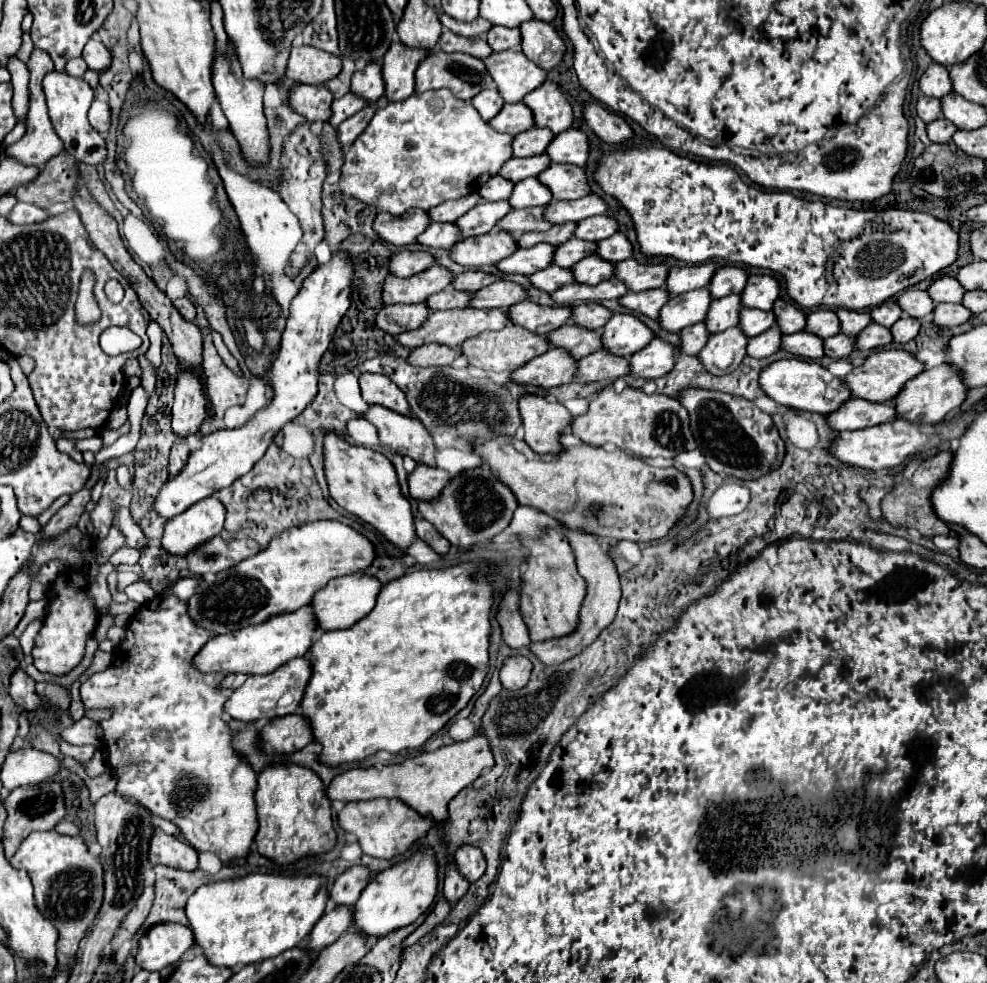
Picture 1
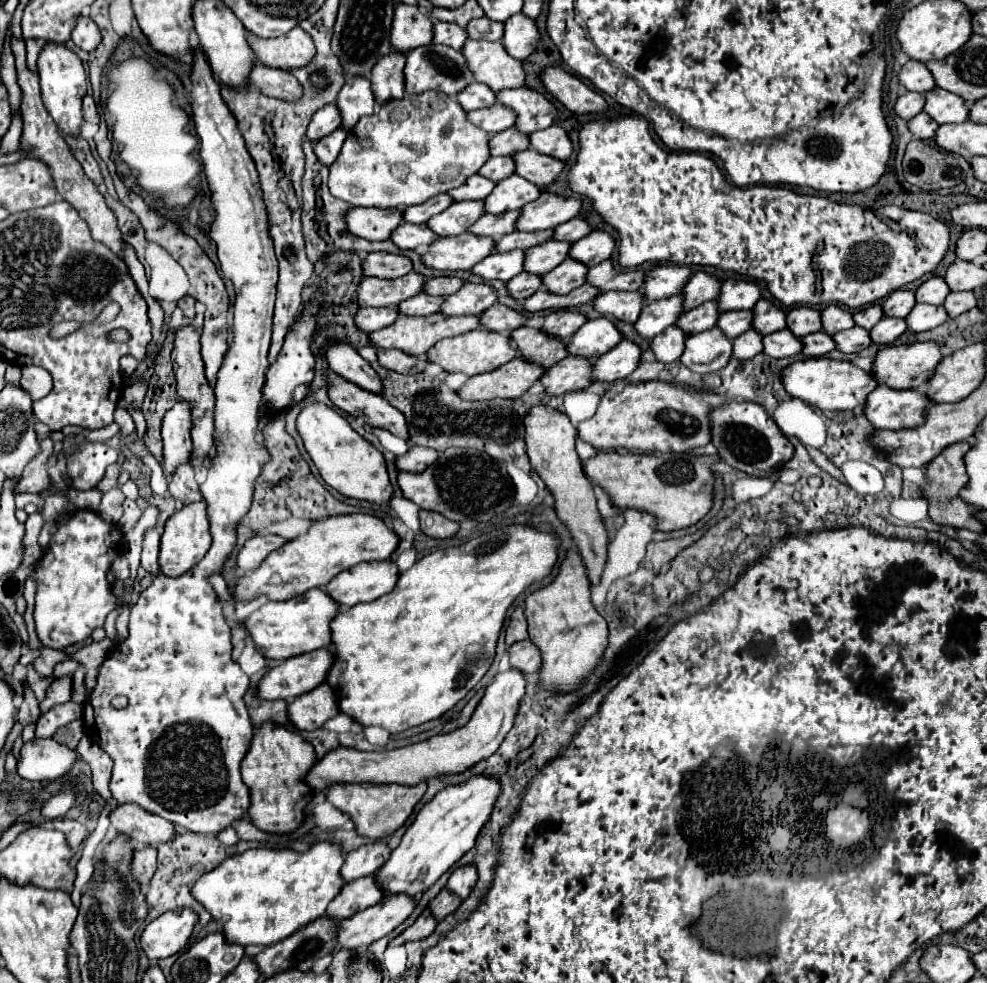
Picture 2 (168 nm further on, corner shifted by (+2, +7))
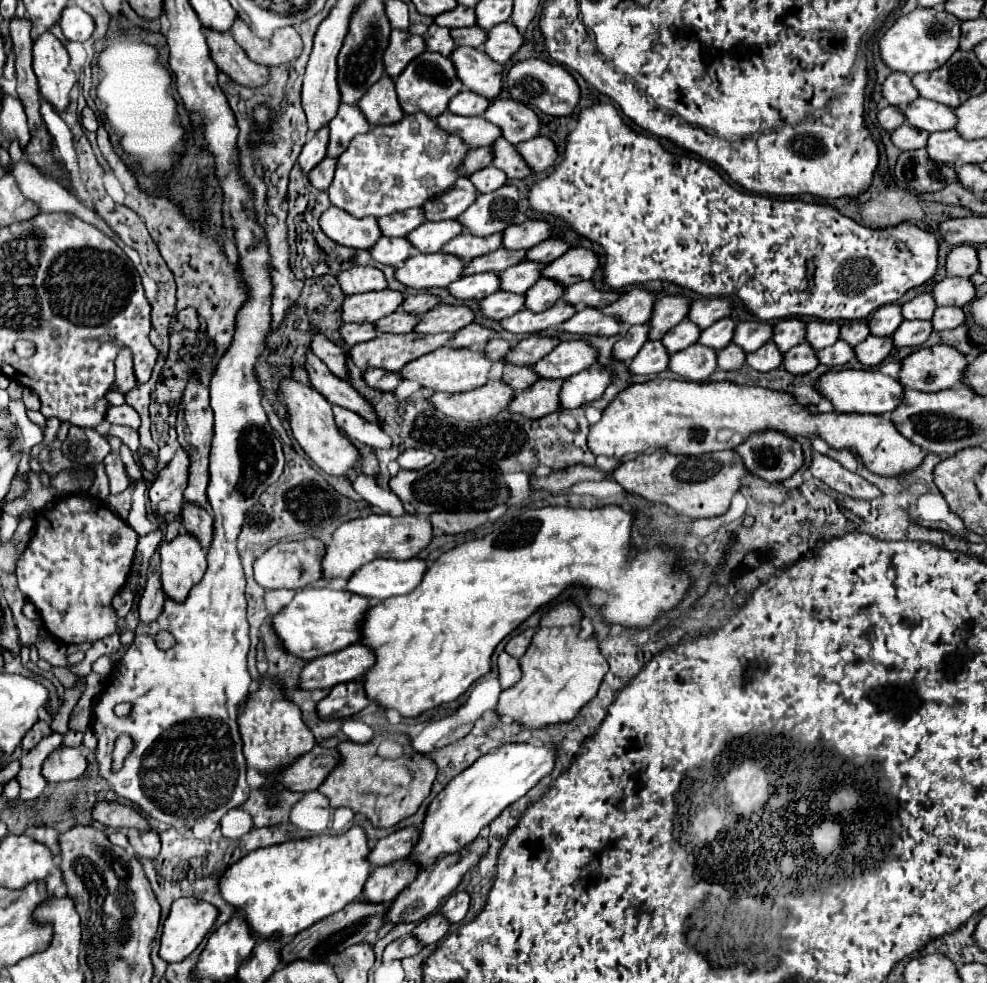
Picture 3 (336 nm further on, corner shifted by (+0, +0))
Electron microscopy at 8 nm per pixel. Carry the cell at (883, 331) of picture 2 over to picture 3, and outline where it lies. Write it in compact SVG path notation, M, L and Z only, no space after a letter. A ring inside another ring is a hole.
M868 336L862 344L858 344L856 350L856 360L862 366L878 366L890 352L892 352L892 340L890 338L876 338Z

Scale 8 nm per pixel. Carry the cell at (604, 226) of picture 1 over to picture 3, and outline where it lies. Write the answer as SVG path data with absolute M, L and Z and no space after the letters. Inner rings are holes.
M546 240L546 242L542 242L542 244L538 244L538 246L534 246L534 248L530 248L528 252L526 252L526 260L532 260L532 262L552 262L552 260L556 260L556 258L560 258L566 250L568 250L570 246L564 242L564 240Z

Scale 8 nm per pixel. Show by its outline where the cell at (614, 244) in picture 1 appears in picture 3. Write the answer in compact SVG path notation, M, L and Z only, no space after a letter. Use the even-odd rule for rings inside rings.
M570 248L564 256L544 266L542 278L556 280L562 286L570 286L582 280L590 280L596 268L598 268L598 256L592 250Z

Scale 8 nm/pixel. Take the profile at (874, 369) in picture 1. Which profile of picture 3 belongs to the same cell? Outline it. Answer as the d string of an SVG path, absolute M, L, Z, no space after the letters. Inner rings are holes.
M938 344L934 348L920 348L902 362L900 382L906 388L920 392L938 392L960 386L964 380L968 360L956 348Z

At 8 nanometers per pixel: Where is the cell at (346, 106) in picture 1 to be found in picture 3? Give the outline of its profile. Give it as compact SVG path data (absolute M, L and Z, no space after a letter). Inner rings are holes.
M328 126L318 130L302 148L302 154L298 158L298 164L304 174L308 174L314 166L318 166L326 156L326 144L328 144Z

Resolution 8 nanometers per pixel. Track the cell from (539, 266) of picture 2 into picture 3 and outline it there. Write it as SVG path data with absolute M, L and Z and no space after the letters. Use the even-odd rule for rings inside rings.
M522 262L516 266L510 266L506 272L500 272L500 290L506 292L514 292L514 294L524 294L538 278L540 278L540 270L546 264L540 262Z

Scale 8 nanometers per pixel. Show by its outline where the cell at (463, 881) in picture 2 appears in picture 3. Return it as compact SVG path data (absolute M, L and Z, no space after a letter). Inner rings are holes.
M456 892L456 894L452 894L452 896L440 906L438 912L440 912L448 922L456 924L456 922L460 922L460 920L466 916L468 904L470 904L470 896L468 896L466 892Z

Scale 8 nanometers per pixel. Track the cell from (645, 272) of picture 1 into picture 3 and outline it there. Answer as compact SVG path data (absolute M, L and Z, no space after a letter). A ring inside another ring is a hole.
M590 280L572 284L564 290L562 300L570 306L588 306L588 308L604 308L612 304L620 294L612 290L598 290Z

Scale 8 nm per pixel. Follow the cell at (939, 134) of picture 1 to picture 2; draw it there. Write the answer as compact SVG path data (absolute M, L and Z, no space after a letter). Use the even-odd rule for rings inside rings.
M924 111L908 121L908 129L912 131L912 135L916 139L934 139L938 127L940 125L936 121L932 121L932 117L928 117L928 113L924 113Z

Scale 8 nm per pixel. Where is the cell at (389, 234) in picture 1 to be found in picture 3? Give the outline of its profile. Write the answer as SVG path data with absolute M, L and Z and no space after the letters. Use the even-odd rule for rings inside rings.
M330 206L320 216L320 228L330 240L348 248L370 248L382 236L374 216L354 218L336 206Z

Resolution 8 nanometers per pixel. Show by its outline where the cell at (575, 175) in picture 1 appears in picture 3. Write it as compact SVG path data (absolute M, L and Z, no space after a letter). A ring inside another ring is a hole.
M494 140L494 146L492 146L492 152L494 152L494 160L492 164L496 168L500 168L508 180L516 180L516 178L526 178L532 174L532 170L522 162L522 158L518 158L518 152L514 146L510 146L506 140Z

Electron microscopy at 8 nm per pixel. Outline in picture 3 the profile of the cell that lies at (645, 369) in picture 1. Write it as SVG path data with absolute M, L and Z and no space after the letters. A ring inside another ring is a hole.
M598 366L578 372L578 376L570 376L570 380L564 380L560 390L560 410L576 410L598 400L610 380L610 370Z

